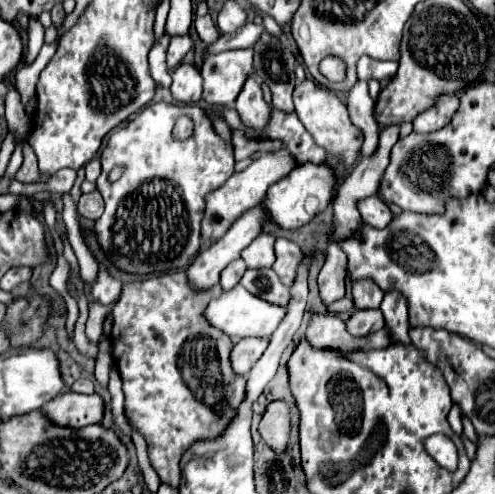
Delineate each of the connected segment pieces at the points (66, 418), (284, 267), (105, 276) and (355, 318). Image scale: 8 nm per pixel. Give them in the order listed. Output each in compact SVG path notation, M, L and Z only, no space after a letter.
M63 392L57 398L49 400L43 406L43 412L55 424L69 428L83 428L89 424L99 424L103 420L105 404L99 394L85 396L85 394Z
M279 238L275 244L275 256L277 260L273 264L273 270L279 274L283 284L291 286L293 280L297 278L297 268L301 266L301 256L303 256L301 248L287 238Z
M101 266L101 268L99 268L99 278L97 278L97 282L93 284L93 288L91 288L91 298L93 298L95 302L109 304L109 302L113 302L113 300L119 298L121 286L123 286L123 284L121 284L119 280L111 278L109 272Z
M355 310L347 320L347 332L357 338L377 332L383 326L385 326L385 320L381 310Z

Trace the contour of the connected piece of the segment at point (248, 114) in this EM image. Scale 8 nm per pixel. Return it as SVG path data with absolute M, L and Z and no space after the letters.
M251 74L245 84L241 94L235 100L235 110L239 112L241 120L245 122L245 126L253 128L255 132L261 132L269 120L269 112L271 106L263 100L263 92L261 92L261 84L255 78L255 74Z

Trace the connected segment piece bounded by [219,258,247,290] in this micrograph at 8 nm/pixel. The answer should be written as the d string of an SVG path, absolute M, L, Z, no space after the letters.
M239 258L239 260L233 260L223 272L221 272L221 286L223 286L223 290L231 290L233 286L237 286L237 282L241 280L241 276L245 274L245 270L247 270L247 266L245 266L245 262Z

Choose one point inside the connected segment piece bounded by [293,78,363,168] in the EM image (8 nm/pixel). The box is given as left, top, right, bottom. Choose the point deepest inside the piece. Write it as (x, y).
(326, 118)

